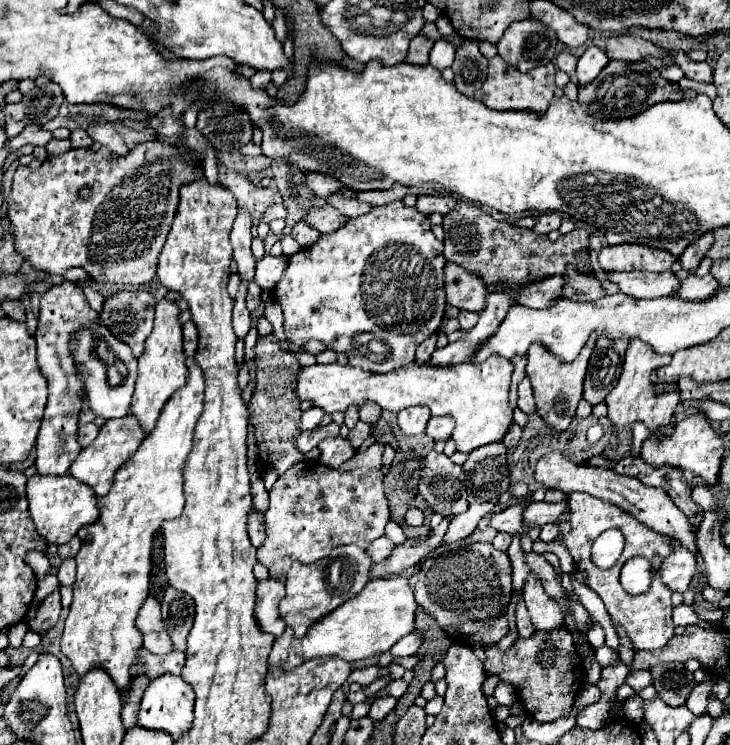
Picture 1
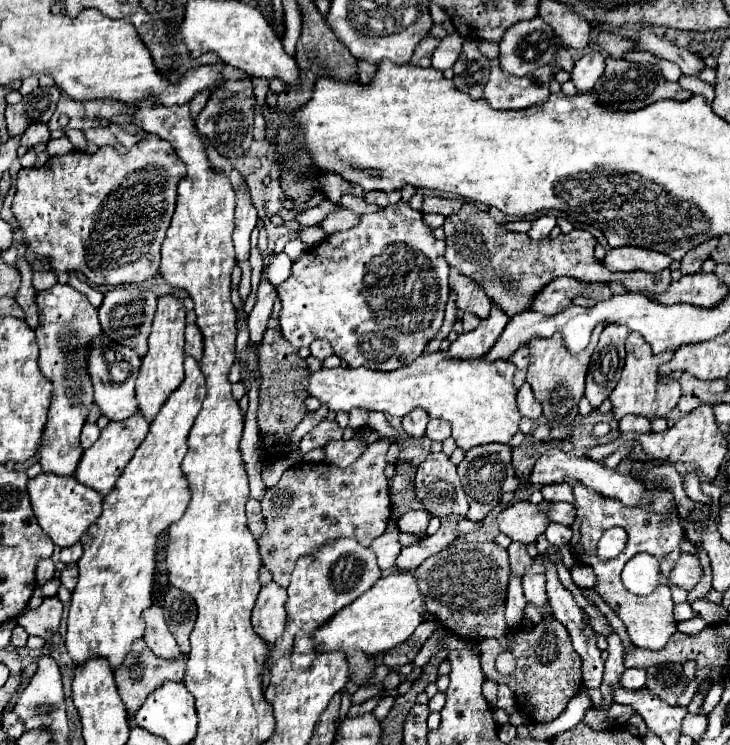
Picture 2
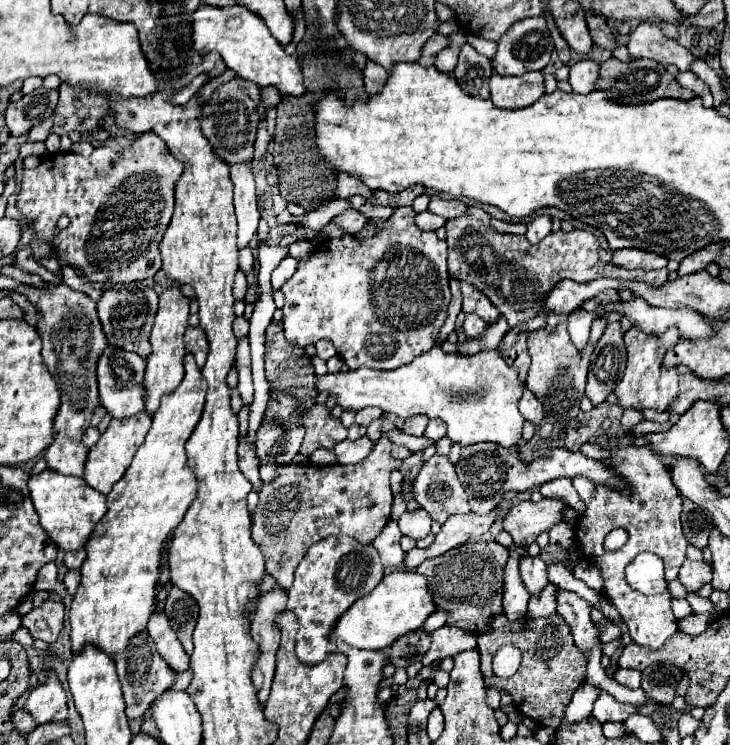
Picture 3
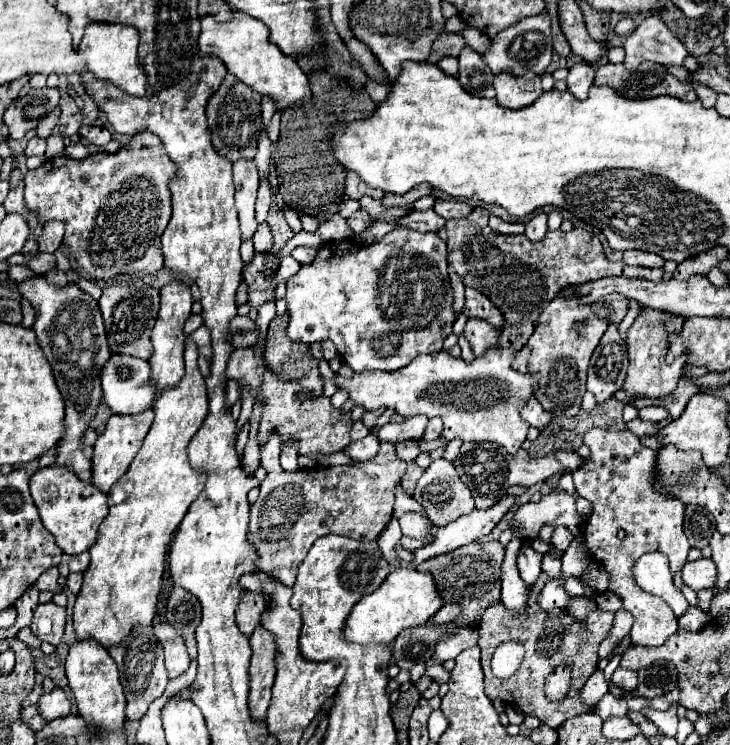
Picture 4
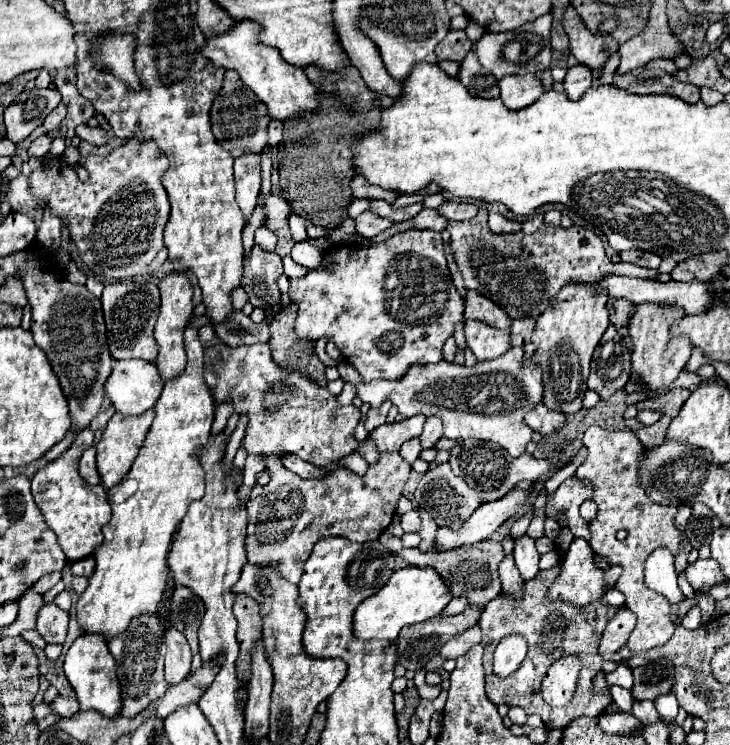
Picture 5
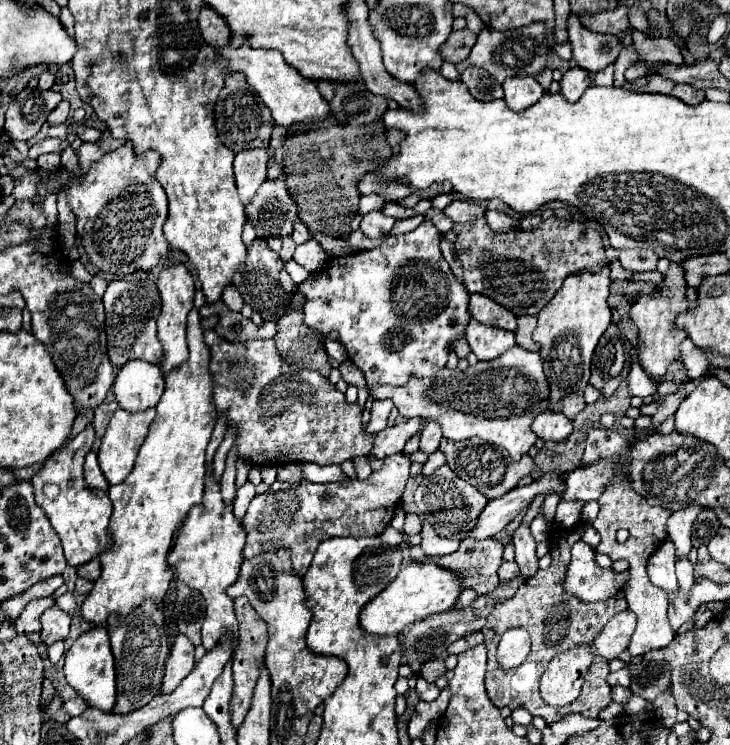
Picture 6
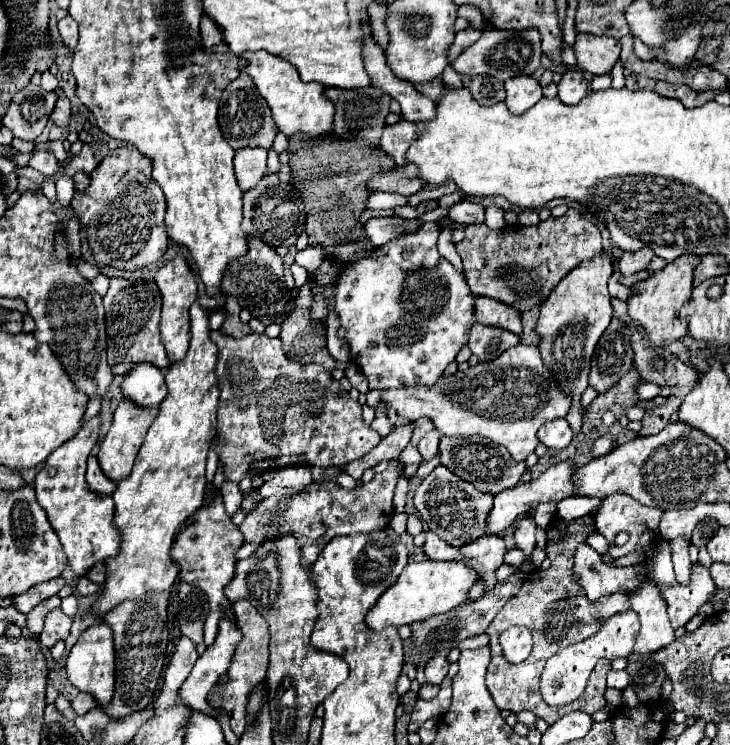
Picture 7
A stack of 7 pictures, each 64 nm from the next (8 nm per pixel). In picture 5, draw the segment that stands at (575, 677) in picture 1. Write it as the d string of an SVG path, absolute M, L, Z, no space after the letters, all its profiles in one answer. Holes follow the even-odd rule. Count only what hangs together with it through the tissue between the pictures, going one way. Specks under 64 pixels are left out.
M560 562L550 570L540 570L532 580L528 580L524 584L524 594L520 598L500 594L488 602L484 616L480 618L480 628L484 634L482 646L484 646L484 670L486 670L486 694L488 694L488 698L496 706L500 706L500 704L520 706L526 710L526 714L540 714L540 718L544 720L544 724L548 728L568 726L570 720L580 718L580 716L596 718L612 702L610 688L604 688L604 694L598 694L598 692L594 692L592 682L594 682L594 676L598 672L602 672L602 662L604 662L598 654L600 636L602 636L608 620L620 610L620 608L614 608L606 602L590 602L586 606L574 606L574 604L562 602L562 600L548 600L548 588L554 584L558 574L560 574ZM510 632L526 636L528 656L524 658L524 664L516 672L512 672L506 678L500 678L492 672L492 656L494 656L496 644L502 640L502 636L506 636ZM566 654L578 654L582 660L578 690L566 708L552 708L540 696L540 682L542 682L548 666L556 658L566 656Z

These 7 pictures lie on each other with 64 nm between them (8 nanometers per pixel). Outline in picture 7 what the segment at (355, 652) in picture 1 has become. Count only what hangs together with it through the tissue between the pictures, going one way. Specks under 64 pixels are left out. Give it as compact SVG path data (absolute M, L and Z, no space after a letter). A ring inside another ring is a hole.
M410 562L398 576L396 584L392 584L392 588L388 588L384 596L380 596L376 608L372 608L372 612L368 614L368 626L372 630L382 630L386 624L398 628L402 624L412 624L436 614L444 614L450 608L466 602L468 590L476 582L476 578L478 574L462 562Z

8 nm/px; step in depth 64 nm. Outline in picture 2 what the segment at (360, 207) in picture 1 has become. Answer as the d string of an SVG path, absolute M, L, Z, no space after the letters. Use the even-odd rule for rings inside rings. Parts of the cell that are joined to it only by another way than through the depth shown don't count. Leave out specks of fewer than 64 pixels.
M352 194L342 196L342 200L340 200L338 204L344 206L344 208L348 208L348 210L352 210L352 212L356 212L356 214L370 214L370 212L372 212L370 204L368 204L364 198L358 198L358 196L352 196Z

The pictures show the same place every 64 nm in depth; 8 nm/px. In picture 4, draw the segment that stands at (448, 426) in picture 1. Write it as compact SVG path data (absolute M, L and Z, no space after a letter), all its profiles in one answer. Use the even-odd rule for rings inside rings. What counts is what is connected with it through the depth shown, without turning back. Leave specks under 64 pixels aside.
M430 418L430 420L428 420L428 426L426 426L426 430L424 430L422 440L430 442L430 440L436 440L436 438L440 438L440 436L442 436L442 420L440 420L440 418Z

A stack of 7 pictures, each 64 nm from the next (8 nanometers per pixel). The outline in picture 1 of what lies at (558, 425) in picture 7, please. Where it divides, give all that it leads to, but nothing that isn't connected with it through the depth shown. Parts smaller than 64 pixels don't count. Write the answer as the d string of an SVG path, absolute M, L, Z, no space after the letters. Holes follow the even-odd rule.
M524 378L518 386L518 408L524 414L534 414L536 412L536 402L534 402L534 396L532 396L532 384L530 384L528 378Z

